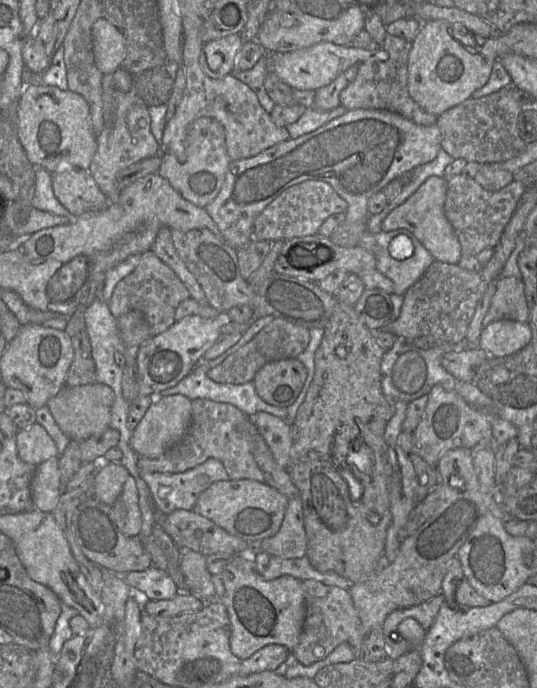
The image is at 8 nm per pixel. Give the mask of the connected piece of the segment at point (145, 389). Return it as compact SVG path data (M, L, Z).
M219 312L214 318L200 315L187 316L141 345L137 355L137 380L140 395L158 394L178 384L214 345L221 335L221 328L230 321L232 320L227 312Z

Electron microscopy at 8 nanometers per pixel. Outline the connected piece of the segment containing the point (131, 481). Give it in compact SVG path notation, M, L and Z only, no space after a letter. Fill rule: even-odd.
M128 476L122 493L112 508L115 522L121 532L128 537L138 538L141 533L142 516L136 479L133 476Z

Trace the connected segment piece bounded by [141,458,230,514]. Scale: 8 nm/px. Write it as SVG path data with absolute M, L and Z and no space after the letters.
M215 458L181 473L141 472L141 478L149 487L154 507L165 514L178 509L193 511L199 495L213 482L230 480Z

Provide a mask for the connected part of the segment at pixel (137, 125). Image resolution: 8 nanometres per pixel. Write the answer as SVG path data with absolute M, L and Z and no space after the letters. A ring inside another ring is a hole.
M103 74L102 91L103 128L97 135L97 150L87 170L110 202L117 201L120 194L117 187L119 173L161 151L151 132L148 106L136 89L133 87L127 92L120 91L114 86L113 74Z

